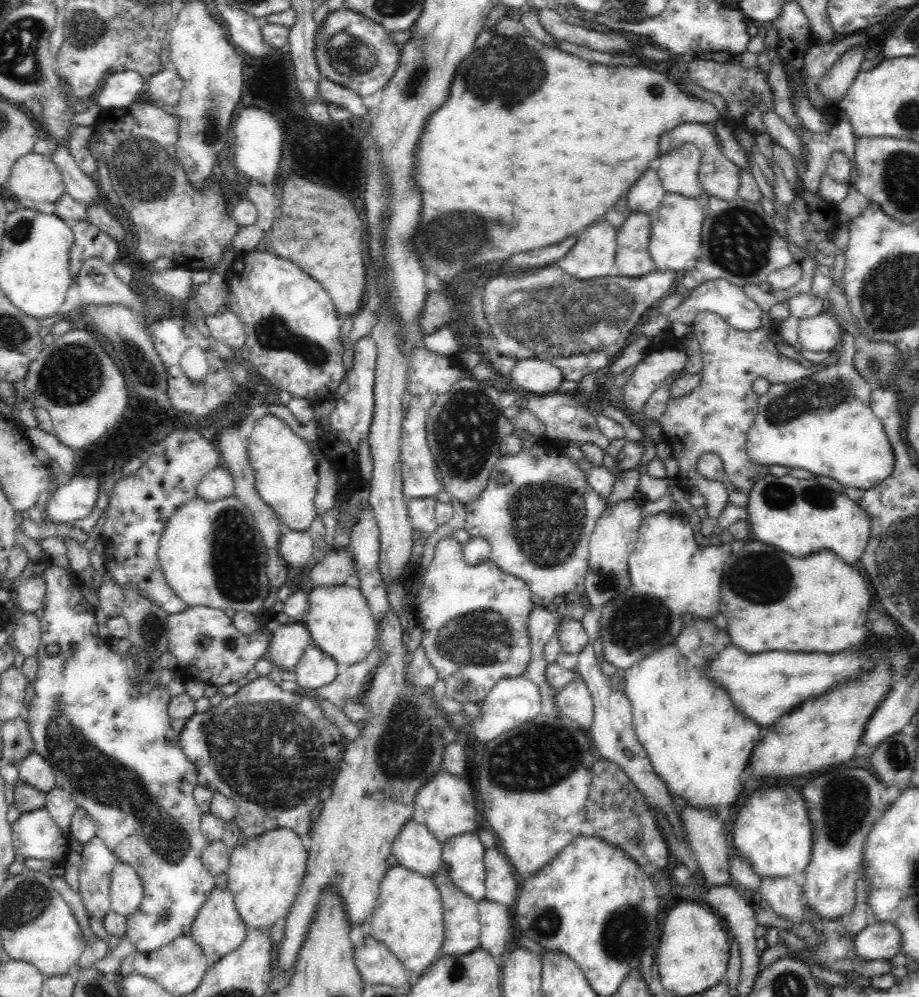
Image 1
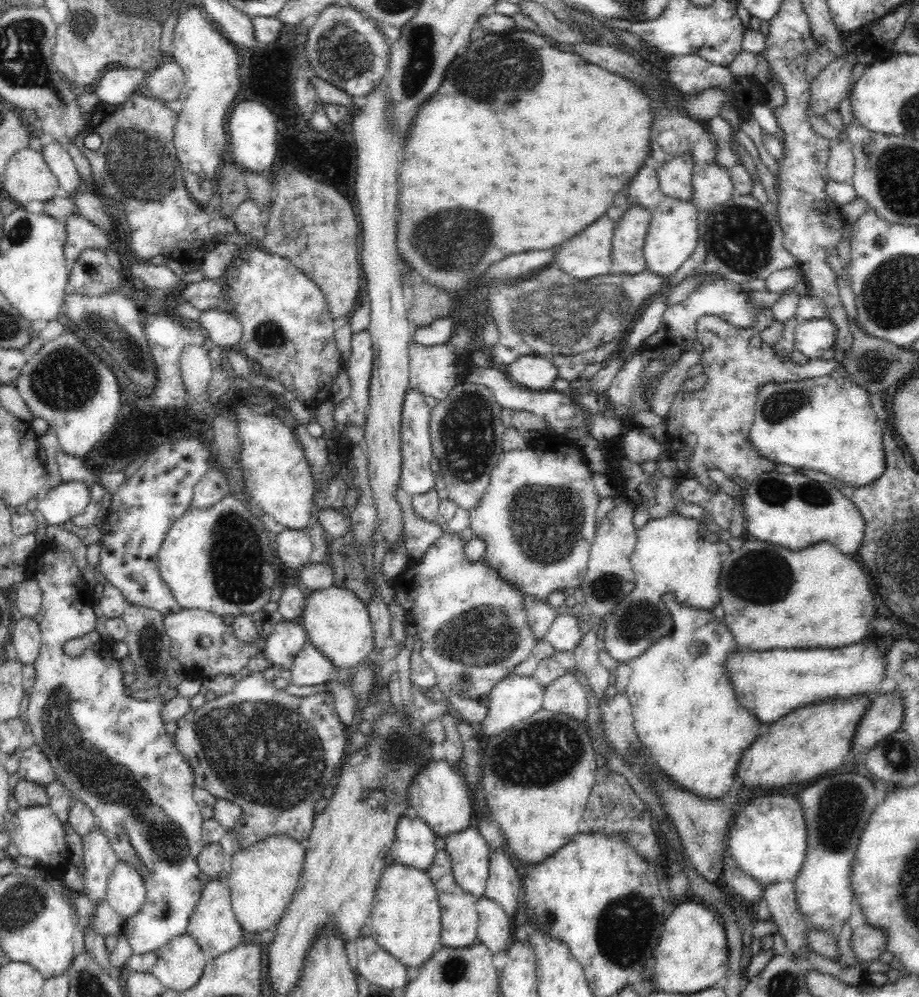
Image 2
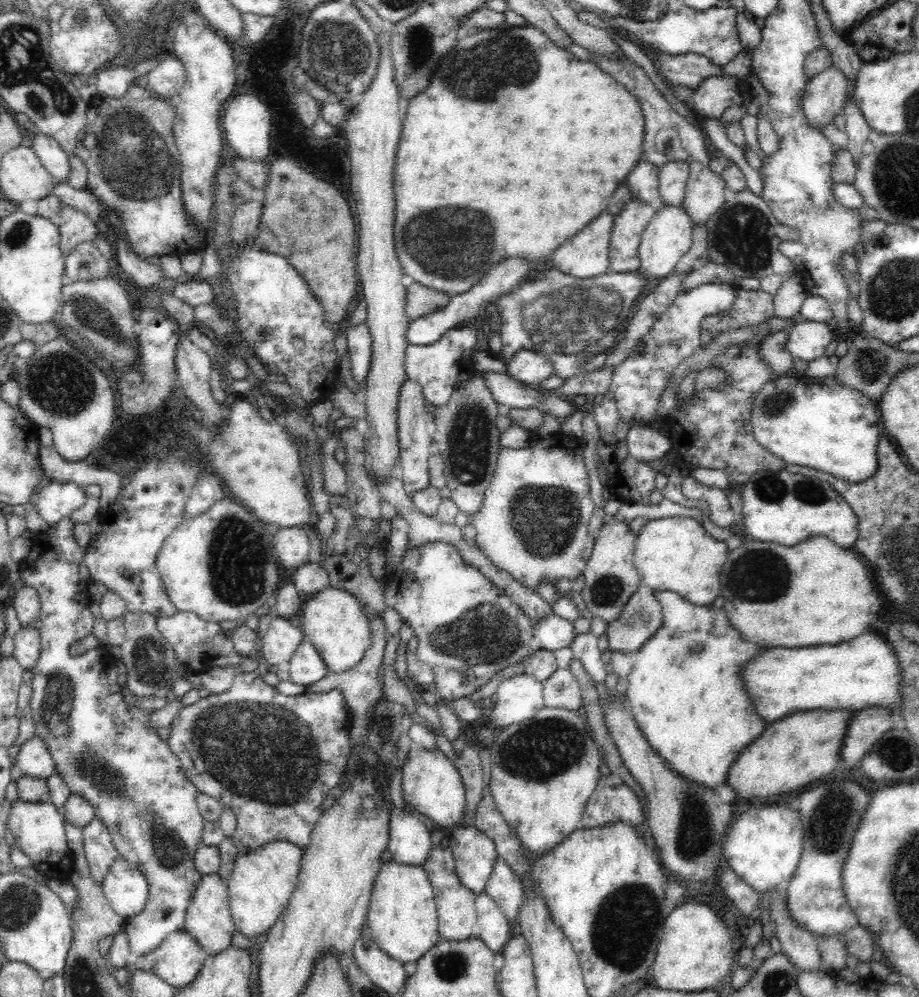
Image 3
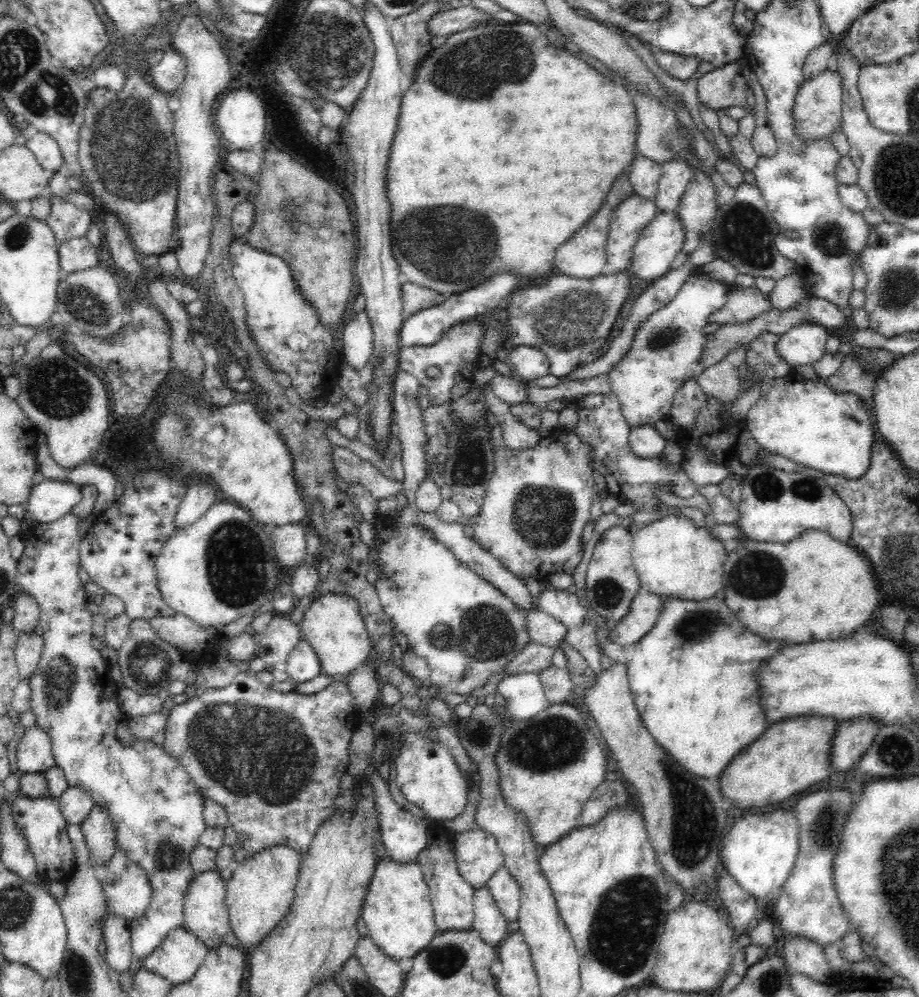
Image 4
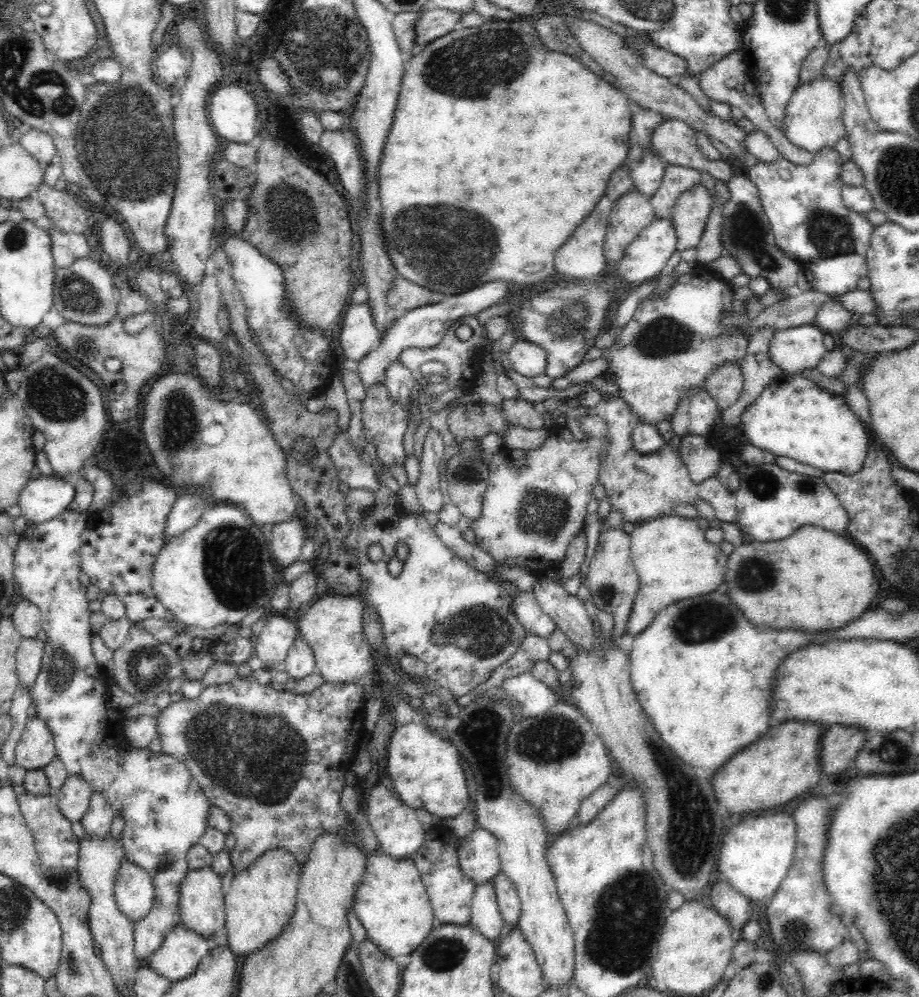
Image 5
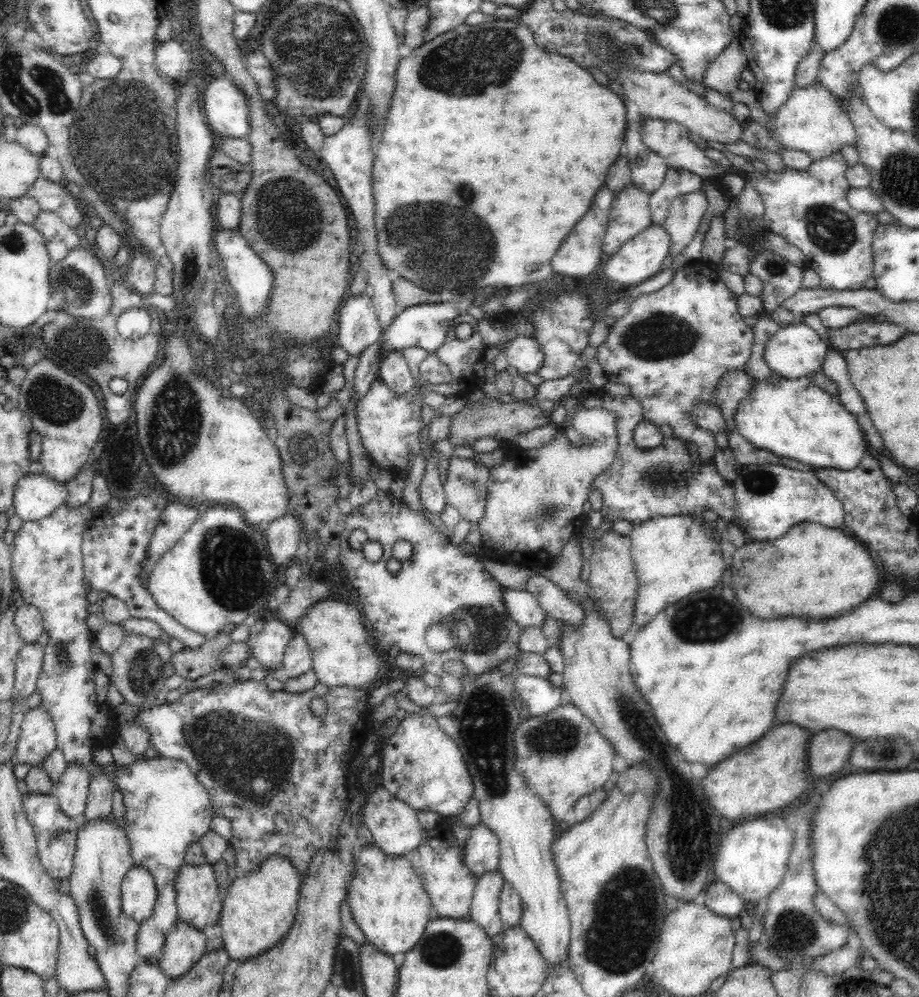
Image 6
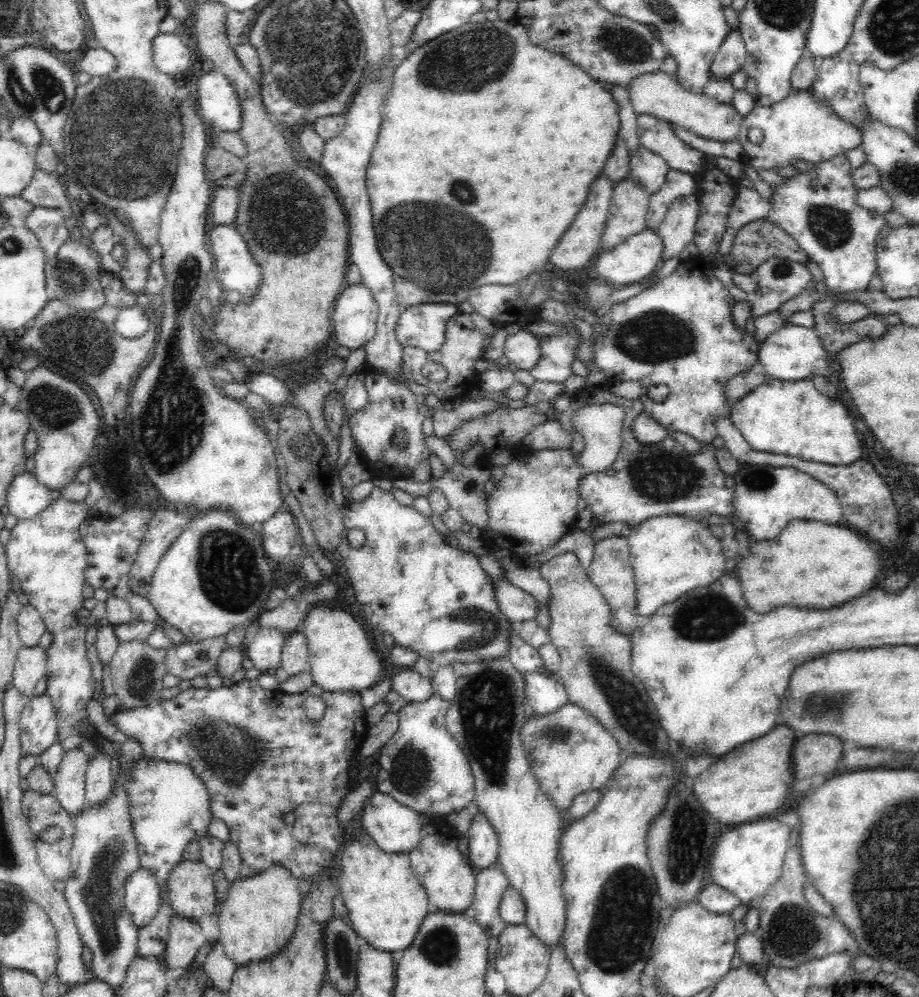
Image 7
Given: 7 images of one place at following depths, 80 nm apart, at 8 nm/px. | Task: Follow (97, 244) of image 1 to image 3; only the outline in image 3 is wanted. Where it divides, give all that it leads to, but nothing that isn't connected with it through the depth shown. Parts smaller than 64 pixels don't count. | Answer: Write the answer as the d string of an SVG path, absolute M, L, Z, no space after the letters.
M63 203L58 210L56 225L60 231L60 246L63 254L68 254L69 249L76 242L91 241L99 231L98 223L87 214Z

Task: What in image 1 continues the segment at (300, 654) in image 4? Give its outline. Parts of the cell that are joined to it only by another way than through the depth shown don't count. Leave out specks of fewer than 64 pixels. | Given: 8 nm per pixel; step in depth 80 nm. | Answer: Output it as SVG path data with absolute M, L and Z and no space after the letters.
M308 644L294 668L293 677L300 688L320 688L336 678L337 662L314 644Z

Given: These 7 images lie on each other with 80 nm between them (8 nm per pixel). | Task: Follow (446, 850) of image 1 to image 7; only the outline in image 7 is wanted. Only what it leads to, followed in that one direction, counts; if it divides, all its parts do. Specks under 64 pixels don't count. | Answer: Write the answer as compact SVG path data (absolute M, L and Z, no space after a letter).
M479 810L474 814L472 825L468 832L470 862L477 869L484 869L498 862L499 839L494 826L486 815Z

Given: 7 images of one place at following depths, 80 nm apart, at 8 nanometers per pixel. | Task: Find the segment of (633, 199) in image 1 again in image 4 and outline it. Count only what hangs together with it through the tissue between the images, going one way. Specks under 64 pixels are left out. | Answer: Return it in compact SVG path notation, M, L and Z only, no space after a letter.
M634 152L628 165L628 176L633 192L642 198L655 200L662 176L661 163Z

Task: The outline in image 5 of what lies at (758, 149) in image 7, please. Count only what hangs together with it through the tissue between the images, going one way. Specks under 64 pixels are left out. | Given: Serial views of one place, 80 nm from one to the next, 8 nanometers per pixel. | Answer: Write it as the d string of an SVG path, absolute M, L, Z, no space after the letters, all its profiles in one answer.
M822 75L798 85L784 108L784 120L780 130L789 142L813 155L824 148L836 148L840 140L848 138L844 126L842 96L840 85Z

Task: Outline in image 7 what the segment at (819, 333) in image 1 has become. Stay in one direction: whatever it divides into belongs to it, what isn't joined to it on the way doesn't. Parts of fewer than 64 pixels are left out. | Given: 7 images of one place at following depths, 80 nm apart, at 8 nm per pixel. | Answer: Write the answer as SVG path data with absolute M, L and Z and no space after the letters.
M786 323L759 343L758 368L770 379L796 381L814 376L833 378L830 366L831 355L823 348L814 328Z

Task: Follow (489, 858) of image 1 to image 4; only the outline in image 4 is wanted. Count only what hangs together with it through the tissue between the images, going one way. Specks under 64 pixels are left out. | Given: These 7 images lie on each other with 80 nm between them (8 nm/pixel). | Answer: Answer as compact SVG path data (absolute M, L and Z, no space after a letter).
M502 866L496 871L487 883L490 893L494 896L500 913L509 922L514 922L519 917L520 890L517 880L512 878L508 870Z

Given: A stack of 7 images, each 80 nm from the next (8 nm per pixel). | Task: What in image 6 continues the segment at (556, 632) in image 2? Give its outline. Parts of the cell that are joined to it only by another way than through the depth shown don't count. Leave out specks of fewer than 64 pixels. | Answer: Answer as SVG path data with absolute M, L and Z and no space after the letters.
M503 587L502 600L508 614L514 622L519 624L520 629L526 629L530 626L541 628L543 626L546 611L539 605L536 596L527 589L512 590Z

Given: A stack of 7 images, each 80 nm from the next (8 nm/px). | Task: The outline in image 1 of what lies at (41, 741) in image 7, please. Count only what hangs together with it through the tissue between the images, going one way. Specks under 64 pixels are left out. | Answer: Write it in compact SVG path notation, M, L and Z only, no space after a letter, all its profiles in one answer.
M30 752L18 764L19 779L30 783L34 788L48 792L57 785L52 765L38 752Z

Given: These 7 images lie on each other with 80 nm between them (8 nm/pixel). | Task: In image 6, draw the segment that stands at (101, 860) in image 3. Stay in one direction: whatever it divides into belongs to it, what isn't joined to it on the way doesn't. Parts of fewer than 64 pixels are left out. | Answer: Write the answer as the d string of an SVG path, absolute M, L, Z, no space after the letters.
M98 766L96 774L90 774L85 812L86 821L100 819L100 816L110 816L112 812L112 792L114 785L109 776Z

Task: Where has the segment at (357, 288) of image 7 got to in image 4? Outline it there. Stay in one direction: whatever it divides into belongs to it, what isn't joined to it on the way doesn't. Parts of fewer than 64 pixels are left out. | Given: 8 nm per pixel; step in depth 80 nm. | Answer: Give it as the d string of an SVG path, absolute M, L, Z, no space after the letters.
M365 309L353 311L347 322L343 322L343 329L342 354L347 364L358 372L366 372L373 357L374 333Z

